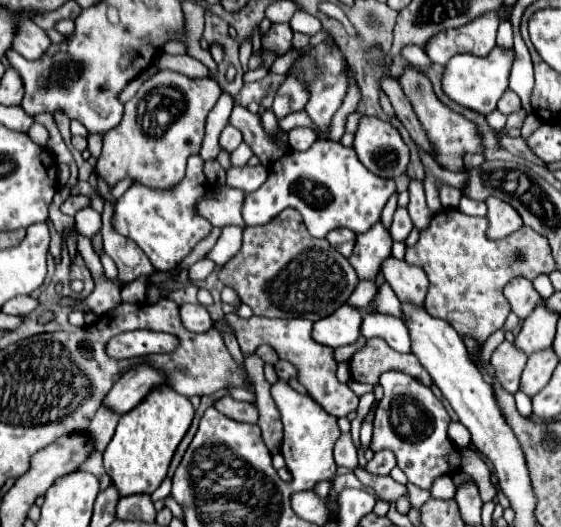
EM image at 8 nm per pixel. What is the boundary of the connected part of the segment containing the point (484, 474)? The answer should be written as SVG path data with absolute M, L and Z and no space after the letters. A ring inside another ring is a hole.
M461 447L461 455L463 455L463 463L461 463L461 471L471 475L481 491L481 499L483 501L491 501L495 497L495 487L491 485L491 471L487 467L487 461L471 447Z

